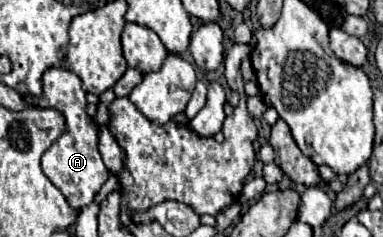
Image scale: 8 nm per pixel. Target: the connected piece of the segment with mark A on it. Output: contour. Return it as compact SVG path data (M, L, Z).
M50 69L44 75L44 95L40 99L28 97L28 103L58 109L66 117L64 135L42 155L42 171L66 195L68 203L80 211L94 199L110 175L98 151L98 125L86 115L86 93L80 77L68 69Z

